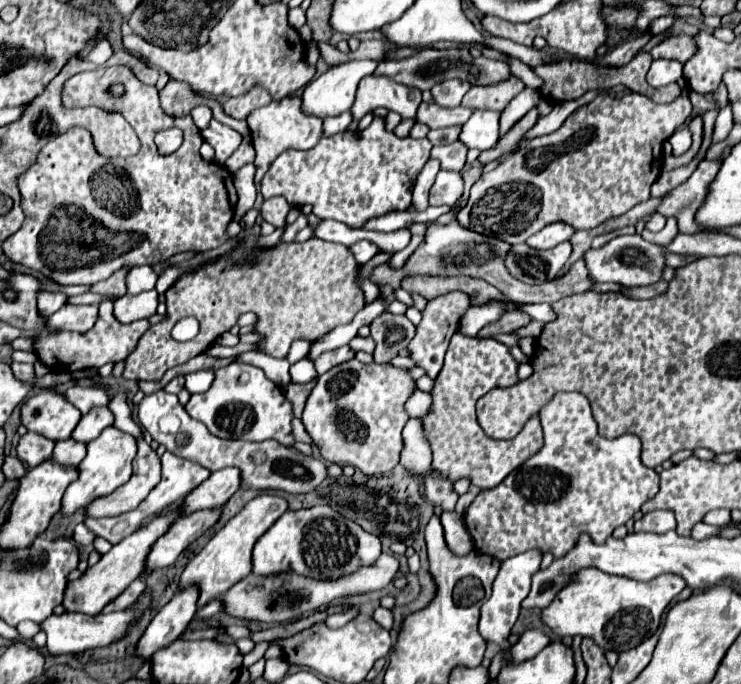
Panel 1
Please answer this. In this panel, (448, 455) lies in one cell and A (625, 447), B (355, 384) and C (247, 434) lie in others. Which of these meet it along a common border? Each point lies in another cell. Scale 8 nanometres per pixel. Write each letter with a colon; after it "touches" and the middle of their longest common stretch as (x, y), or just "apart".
A: touches (524, 462)
B: touches (429, 407)
C: apart

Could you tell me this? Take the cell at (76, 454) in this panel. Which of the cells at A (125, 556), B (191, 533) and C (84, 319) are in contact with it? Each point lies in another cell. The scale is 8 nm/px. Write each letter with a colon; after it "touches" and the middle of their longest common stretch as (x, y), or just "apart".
A: apart
B: apart
C: apart

